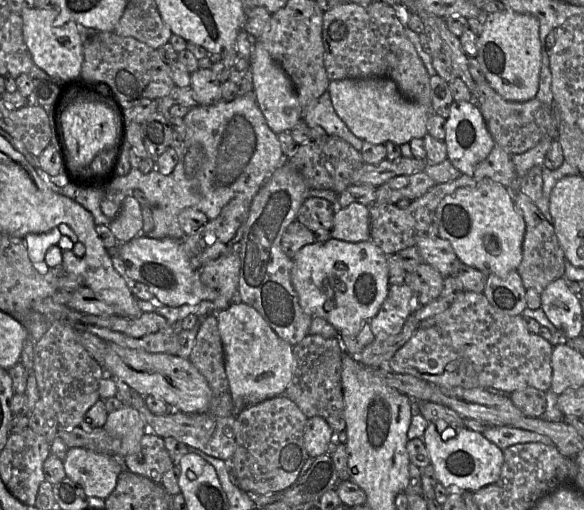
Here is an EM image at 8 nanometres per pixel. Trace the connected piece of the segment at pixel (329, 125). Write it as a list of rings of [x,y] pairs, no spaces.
[[[326,90],[309,109],[304,111],[304,121],[311,128],[320,126],[330,136],[337,136],[360,151],[363,140],[355,136],[340,119],[333,107],[330,93]]]

